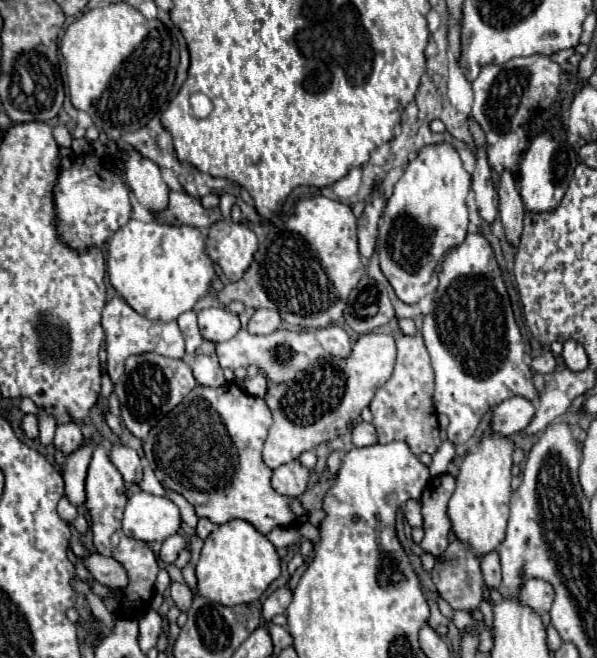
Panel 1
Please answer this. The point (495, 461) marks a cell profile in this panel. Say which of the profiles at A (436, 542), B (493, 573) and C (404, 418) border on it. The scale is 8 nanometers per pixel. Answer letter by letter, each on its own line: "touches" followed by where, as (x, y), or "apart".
A: touches (447, 507)
B: touches (487, 552)
C: apart

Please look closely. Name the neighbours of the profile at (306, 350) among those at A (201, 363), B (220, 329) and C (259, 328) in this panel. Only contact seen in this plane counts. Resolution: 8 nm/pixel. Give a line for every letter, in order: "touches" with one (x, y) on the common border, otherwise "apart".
A: touches (218, 361)
B: touches (229, 338)
C: touches (261, 334)

